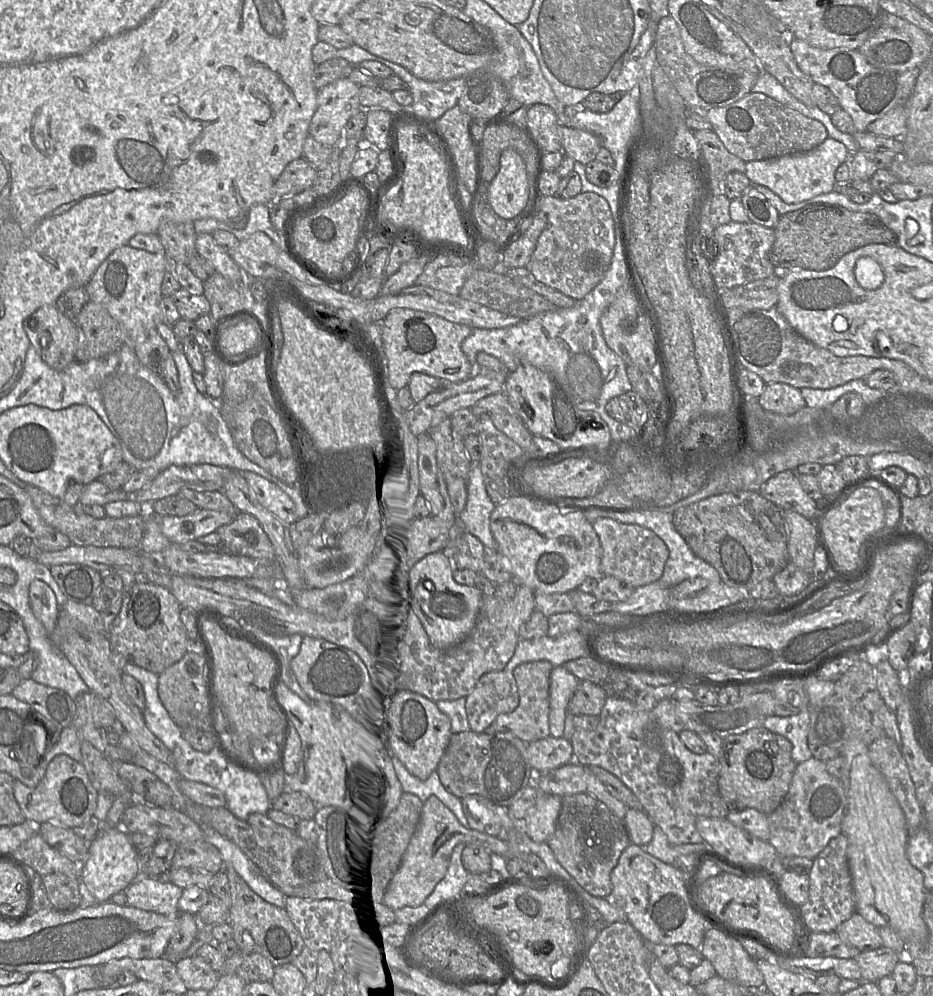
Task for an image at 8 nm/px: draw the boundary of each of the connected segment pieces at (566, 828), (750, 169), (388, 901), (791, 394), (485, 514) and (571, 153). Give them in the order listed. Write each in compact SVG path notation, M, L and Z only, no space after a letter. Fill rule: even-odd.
M578 793L562 797L556 827L547 843L557 861L583 889L598 898L609 899L612 893L611 872L631 841L623 819L618 818L603 802L594 796Z
M828 137L822 144L807 152L746 162L745 174L751 183L765 186L785 203L794 204L835 190L835 172L850 156L846 146Z
M435 795L429 796L423 802L416 829L402 856L398 869L386 887L382 901L392 909L416 907L423 904L438 882L445 876L451 853L458 843L480 845L491 853L507 859L509 847L503 837L491 836L485 832L464 827L440 799Z
M785 383L766 384L757 400L764 410L781 415L792 415L806 406L800 389Z
M472 463L467 479L467 503L459 515L463 529L478 538L488 550L497 550L490 529L490 516L496 505L487 494L480 463Z
M560 124L559 137L564 155L585 166L596 159L598 151L602 147L600 138L595 134L577 128L560 126Z

